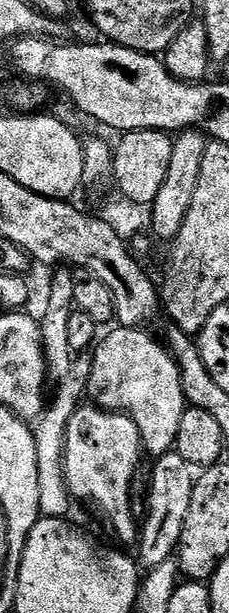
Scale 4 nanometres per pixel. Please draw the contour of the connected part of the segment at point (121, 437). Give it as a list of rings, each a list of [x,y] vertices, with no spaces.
[[[92,403],[82,404],[80,409],[77,409],[71,415],[71,421],[67,423],[67,435],[65,436],[65,482],[69,488],[69,496],[74,502],[82,501],[85,505],[90,505],[99,516],[105,517],[107,524],[113,528],[113,533],[122,541],[123,544],[129,547],[136,546],[139,540],[139,517],[133,514],[133,480],[137,477],[137,468],[141,465],[141,457],[143,458],[142,441],[140,437],[139,427],[135,425],[129,416],[124,413],[109,412],[105,409],[100,409]]]

